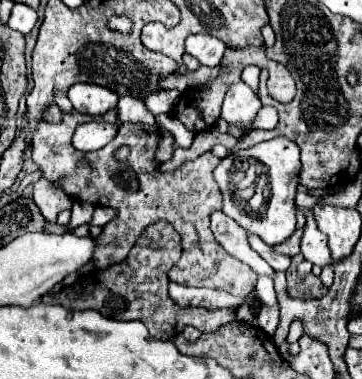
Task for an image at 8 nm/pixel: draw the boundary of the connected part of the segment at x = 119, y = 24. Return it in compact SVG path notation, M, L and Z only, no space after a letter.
M114 16L109 20L107 28L115 30L115 32L121 32L121 34L131 34L132 22L126 16Z

